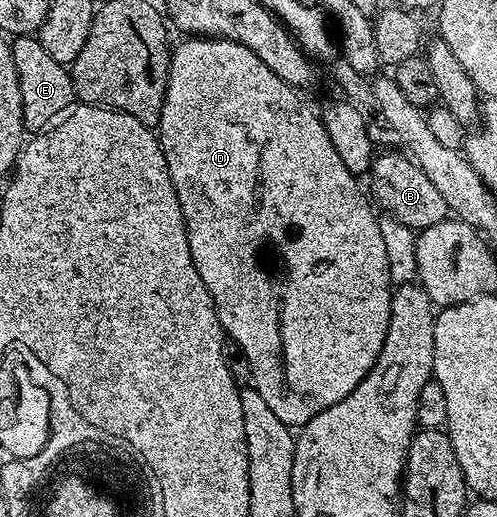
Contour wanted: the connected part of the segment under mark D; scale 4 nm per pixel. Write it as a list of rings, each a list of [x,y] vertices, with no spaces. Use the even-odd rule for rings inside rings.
[[[187,37],[182,41],[184,43],[179,48],[176,46],[171,52],[171,71],[167,75],[165,101],[163,102],[163,112],[159,118],[157,138],[165,153],[165,165],[169,165],[169,177],[173,181],[173,189],[177,193],[179,204],[181,205],[181,213],[183,214],[185,229],[189,237],[189,253],[193,257],[193,265],[197,269],[197,273],[201,273],[201,281],[205,281],[205,289],[209,289],[209,293],[213,297],[215,312],[219,318],[220,325],[223,326],[224,332],[226,332],[230,339],[237,341],[237,345],[241,345],[241,349],[245,349],[245,357],[249,357],[251,383],[254,389],[261,395],[262,400],[269,405],[269,408],[273,409],[273,414],[278,420],[282,421],[290,429],[298,429],[304,427],[313,417],[317,417],[317,413],[321,413],[325,409],[337,405],[337,401],[349,397],[349,393],[353,393],[353,389],[357,389],[357,385],[361,385],[361,381],[369,373],[369,369],[373,369],[373,365],[385,345],[385,333],[389,329],[389,321],[391,320],[393,284],[390,279],[389,260],[385,253],[384,238],[381,237],[381,229],[379,228],[380,216],[378,214],[375,215],[376,208],[373,206],[372,200],[365,194],[365,191],[365,196],[363,196],[363,191],[359,188],[360,180],[345,167],[344,162],[341,161],[340,154],[334,149],[333,141],[330,140],[320,112],[318,110],[315,112],[299,96],[302,94],[296,88],[290,87],[285,81],[276,79],[273,69],[269,69],[269,65],[265,65],[265,61],[261,61],[261,57],[257,57],[257,53],[253,53],[253,49],[245,49],[245,45],[234,43],[228,39]]]

